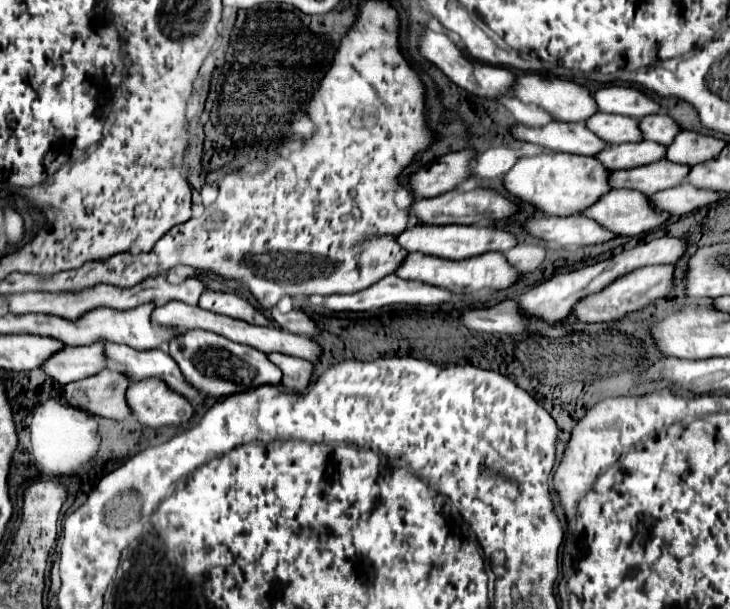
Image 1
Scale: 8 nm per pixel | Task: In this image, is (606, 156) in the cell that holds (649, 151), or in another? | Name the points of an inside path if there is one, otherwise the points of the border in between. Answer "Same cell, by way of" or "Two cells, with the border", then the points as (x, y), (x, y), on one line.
Same cell, by way of (611, 154)

